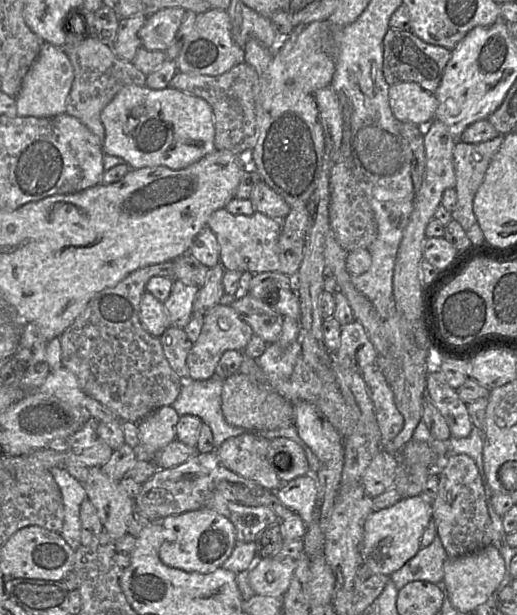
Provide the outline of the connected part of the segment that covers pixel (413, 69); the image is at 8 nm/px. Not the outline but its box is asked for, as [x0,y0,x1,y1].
[383,28,451,93]

